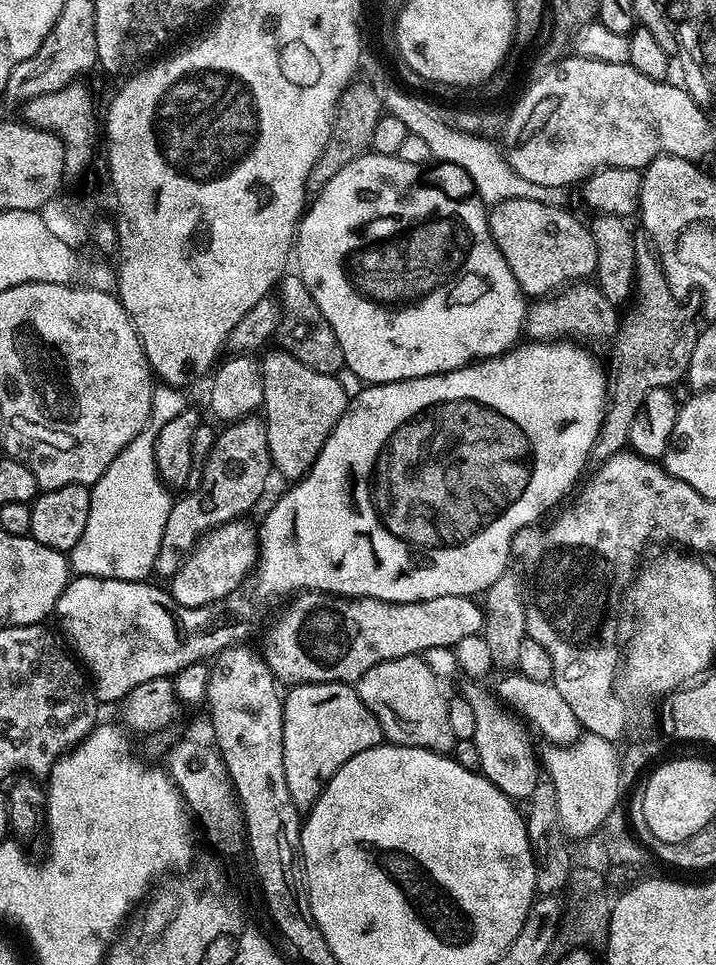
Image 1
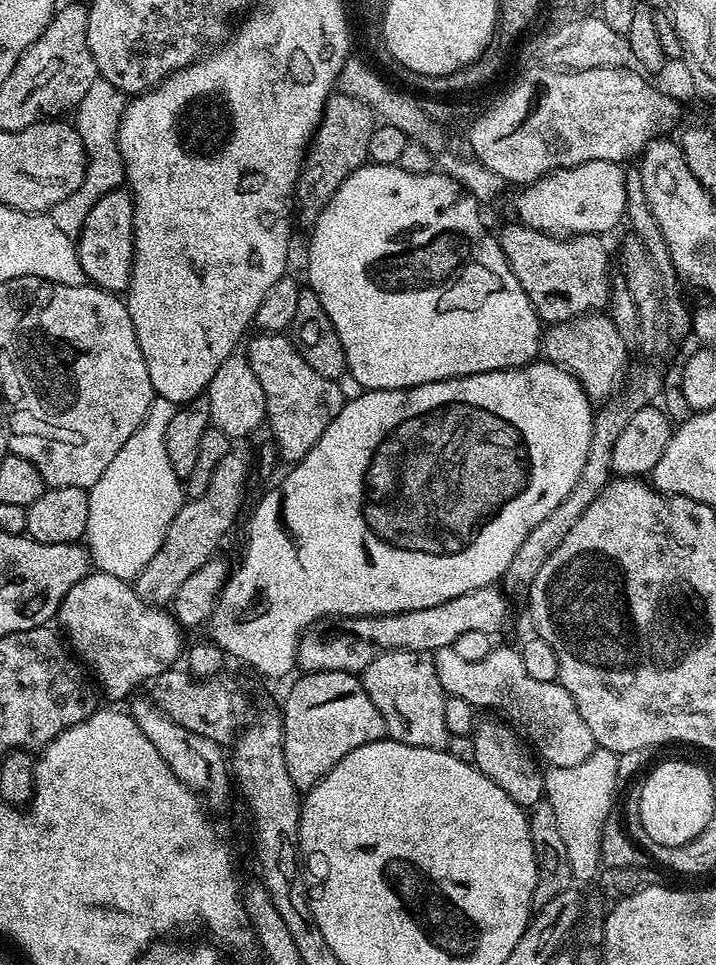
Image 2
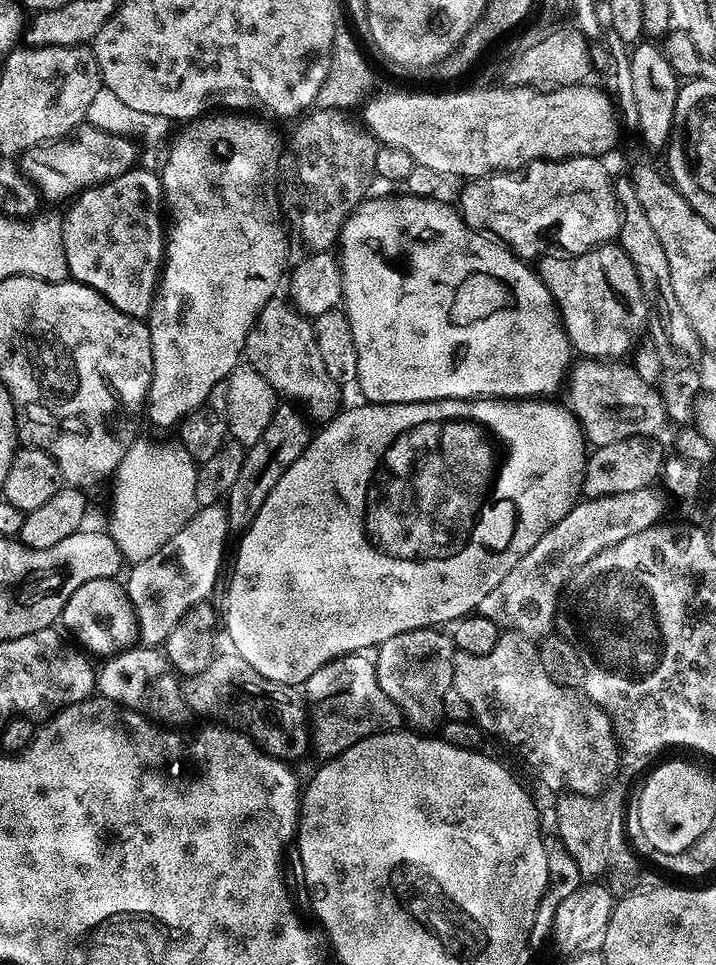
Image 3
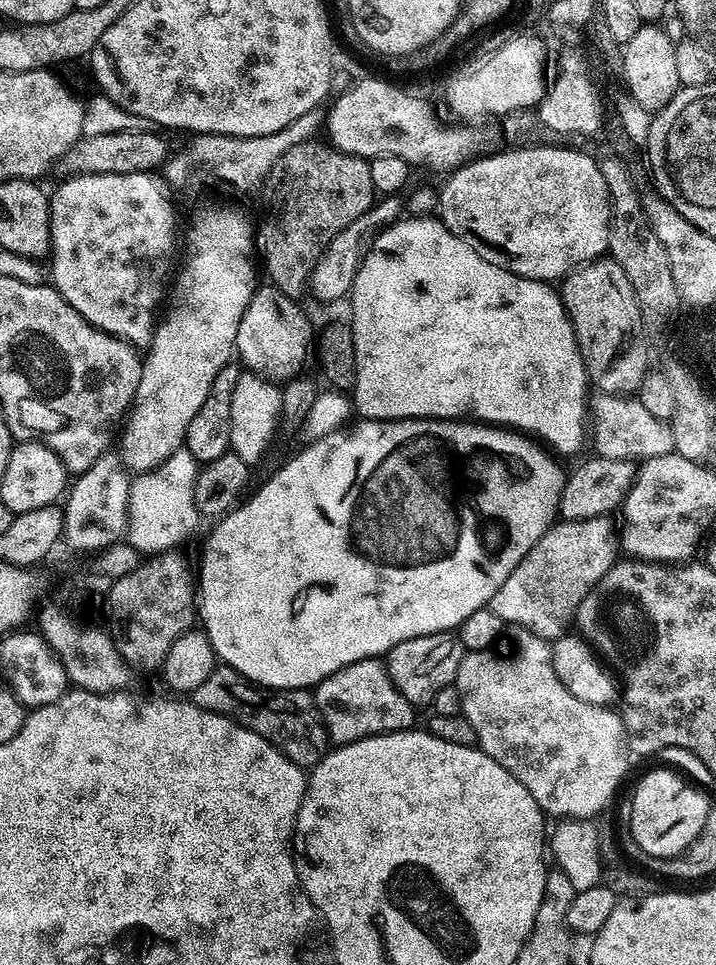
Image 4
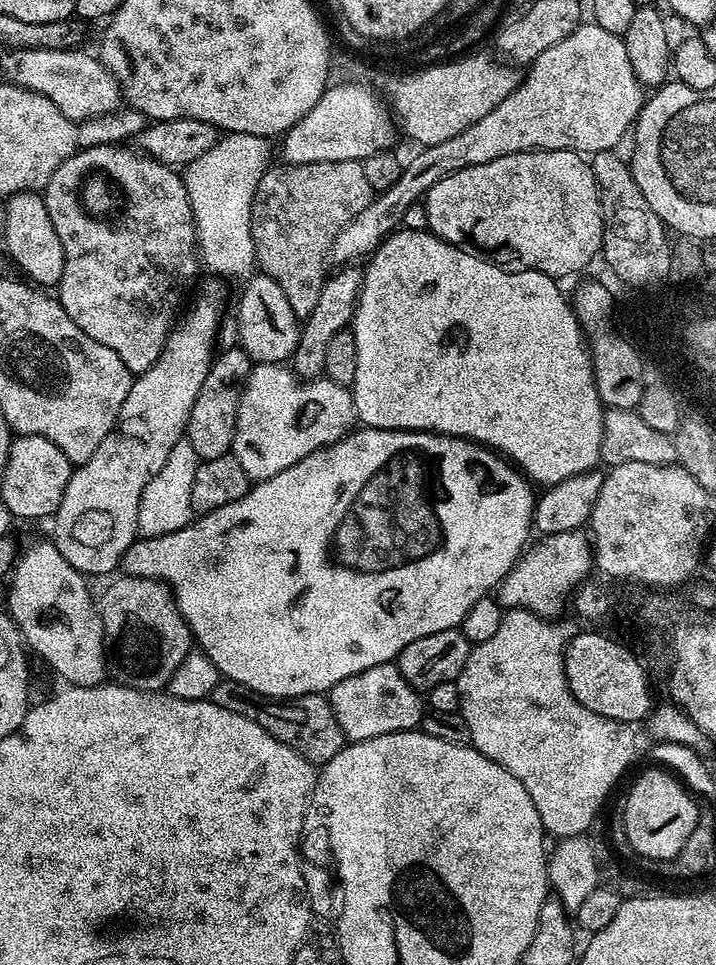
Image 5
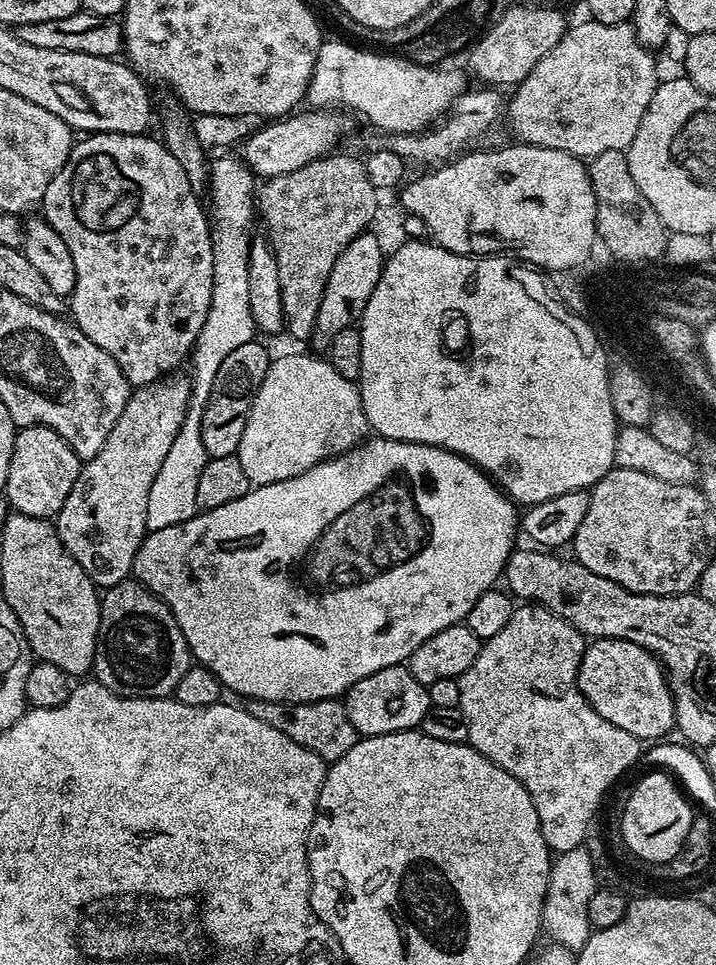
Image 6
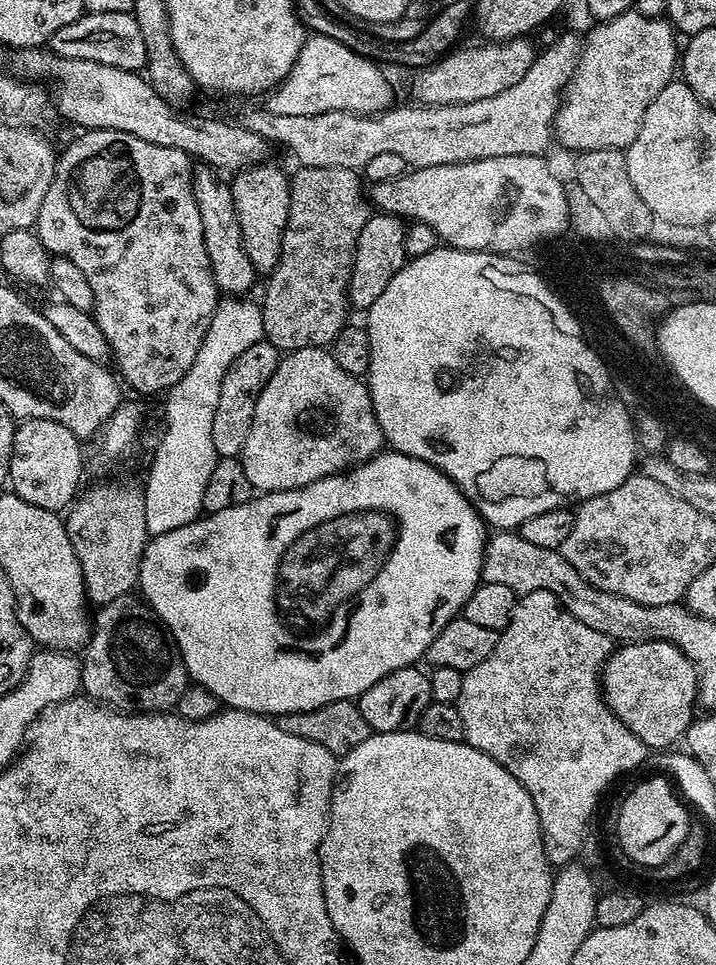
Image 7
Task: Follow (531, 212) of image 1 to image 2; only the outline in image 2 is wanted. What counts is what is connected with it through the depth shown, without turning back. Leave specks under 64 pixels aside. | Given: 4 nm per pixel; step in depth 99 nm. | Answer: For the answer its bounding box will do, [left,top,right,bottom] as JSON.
[498,222,613,325]

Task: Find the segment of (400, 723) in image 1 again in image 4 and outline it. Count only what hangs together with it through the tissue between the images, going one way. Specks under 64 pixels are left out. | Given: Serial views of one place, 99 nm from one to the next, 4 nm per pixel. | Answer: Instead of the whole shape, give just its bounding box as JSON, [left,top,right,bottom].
[386,632,466,706]

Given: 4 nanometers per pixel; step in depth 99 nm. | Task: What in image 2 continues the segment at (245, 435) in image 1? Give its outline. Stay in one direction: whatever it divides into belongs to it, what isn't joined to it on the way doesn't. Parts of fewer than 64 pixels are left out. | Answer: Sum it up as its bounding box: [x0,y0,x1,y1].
[134,450,247,605]

